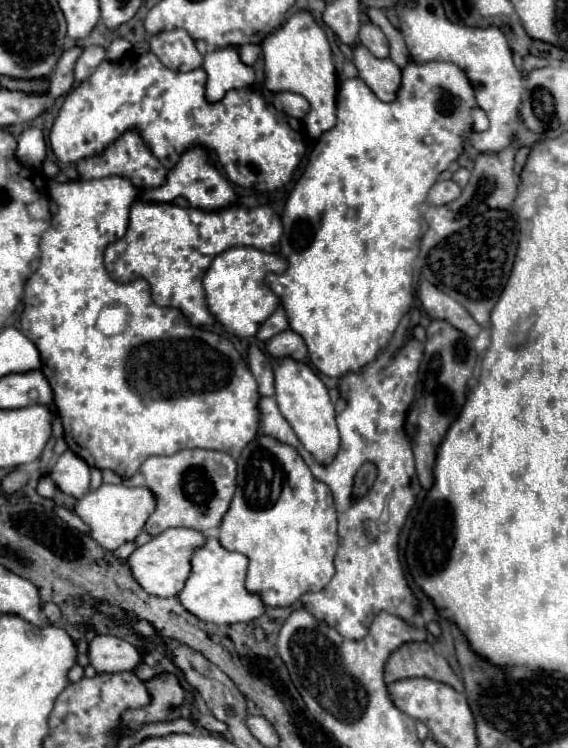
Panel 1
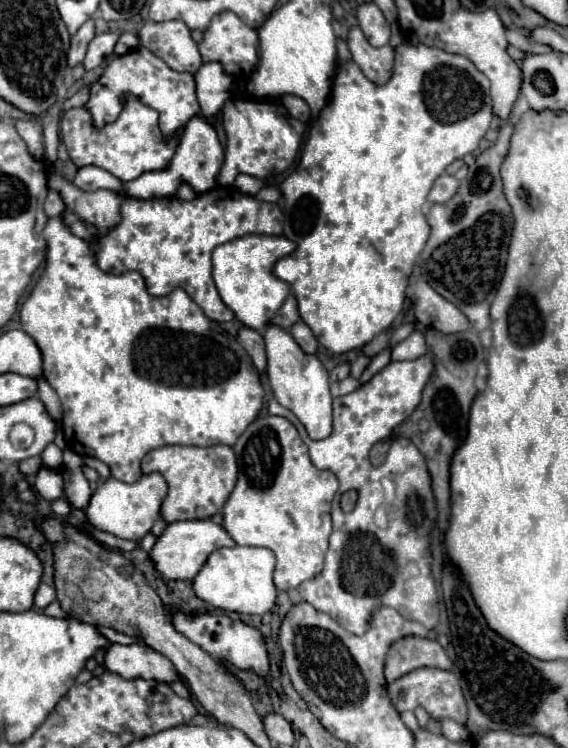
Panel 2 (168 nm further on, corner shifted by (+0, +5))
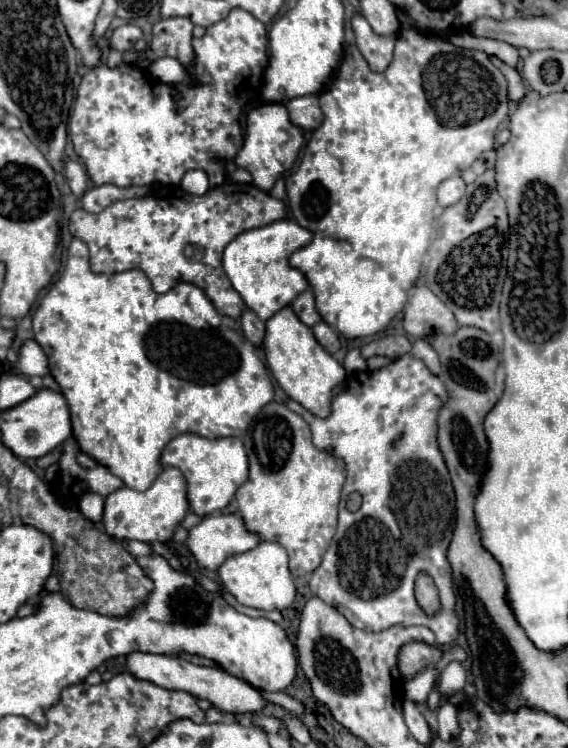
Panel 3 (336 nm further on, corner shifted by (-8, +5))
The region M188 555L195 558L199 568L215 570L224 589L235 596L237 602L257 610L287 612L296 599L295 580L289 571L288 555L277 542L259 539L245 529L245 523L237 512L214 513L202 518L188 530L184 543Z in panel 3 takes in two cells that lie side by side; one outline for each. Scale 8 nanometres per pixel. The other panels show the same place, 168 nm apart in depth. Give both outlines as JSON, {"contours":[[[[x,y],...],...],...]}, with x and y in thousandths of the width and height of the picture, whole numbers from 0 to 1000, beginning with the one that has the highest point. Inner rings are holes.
{"contours":[[[[417,684],[408,686],[377,686],[356,693],[345,703],[331,709],[331,718],[324,726],[331,742],[343,746],[350,759],[382,763],[398,746],[410,741],[426,741],[454,730],[458,725],[452,714],[444,714],[431,707],[431,699]]],[[[458,721],[454,730],[444,735],[398,746],[382,762],[382,767],[394,787],[414,797],[417,805],[438,813],[461,817],[493,816],[502,820],[505,818],[502,813],[512,816],[512,809],[521,801],[525,778],[509,763],[502,733],[488,725]]]]}

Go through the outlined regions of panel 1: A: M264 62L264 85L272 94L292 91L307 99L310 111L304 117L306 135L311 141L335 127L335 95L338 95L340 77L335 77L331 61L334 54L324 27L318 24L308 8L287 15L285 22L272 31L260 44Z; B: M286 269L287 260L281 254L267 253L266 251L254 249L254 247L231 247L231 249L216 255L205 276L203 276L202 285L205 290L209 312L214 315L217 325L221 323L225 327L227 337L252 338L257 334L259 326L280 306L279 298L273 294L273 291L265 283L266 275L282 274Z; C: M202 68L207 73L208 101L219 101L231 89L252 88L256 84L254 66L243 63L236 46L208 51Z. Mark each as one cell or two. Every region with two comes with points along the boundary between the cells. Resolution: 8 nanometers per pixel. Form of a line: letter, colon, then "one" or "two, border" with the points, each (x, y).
A: one
B: one
C: one

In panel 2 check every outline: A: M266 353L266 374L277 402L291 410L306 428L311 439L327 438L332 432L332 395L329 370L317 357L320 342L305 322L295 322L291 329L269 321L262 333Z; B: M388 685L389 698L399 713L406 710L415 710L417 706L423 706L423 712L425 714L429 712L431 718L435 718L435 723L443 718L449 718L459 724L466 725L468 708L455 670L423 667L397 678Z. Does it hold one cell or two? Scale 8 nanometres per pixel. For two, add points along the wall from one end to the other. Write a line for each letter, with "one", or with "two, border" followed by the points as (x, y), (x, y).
A: two, border (290, 329), (292, 338), (307, 353), (316, 355)
B: one

